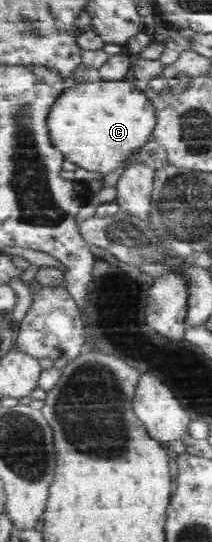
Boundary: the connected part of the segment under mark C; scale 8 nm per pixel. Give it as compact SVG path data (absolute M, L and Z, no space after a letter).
M133 79L119 82L70 84L47 118L55 148L67 161L102 176L127 169L127 160L145 144L152 145L158 115L146 92L134 86Z

